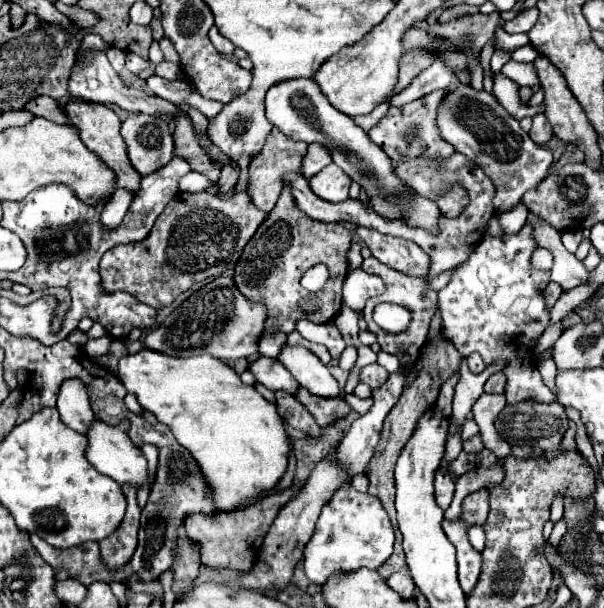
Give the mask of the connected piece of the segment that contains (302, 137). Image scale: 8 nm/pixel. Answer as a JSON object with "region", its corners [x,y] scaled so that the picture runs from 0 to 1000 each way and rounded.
{"region":[[[518,127],[512,130],[478,130],[469,137],[449,140],[445,153],[439,156],[439,186],[442,196],[469,215],[485,232],[505,232],[505,235],[531,235],[551,248],[551,262],[558,275],[565,275],[584,298],[598,301],[604,317],[611,321],[618,344],[641,354],[644,360],[674,360],[680,370],[707,373],[710,380],[720,380],[720,367],[727,360],[727,340],[714,331],[667,331],[671,324],[684,324],[661,294],[654,294],[654,285],[647,281],[644,258],[608,229],[608,219],[588,206],[588,199],[578,189],[568,189],[558,183],[538,156],[528,150]]]}

